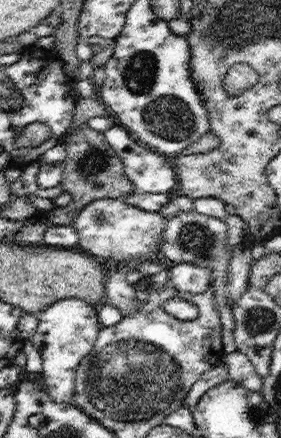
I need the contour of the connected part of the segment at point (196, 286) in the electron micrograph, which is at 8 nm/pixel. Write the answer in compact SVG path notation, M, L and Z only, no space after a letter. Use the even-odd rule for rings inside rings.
M182 262L176 264L169 272L169 282L179 291L202 294L211 287L212 270L200 268L194 264Z

